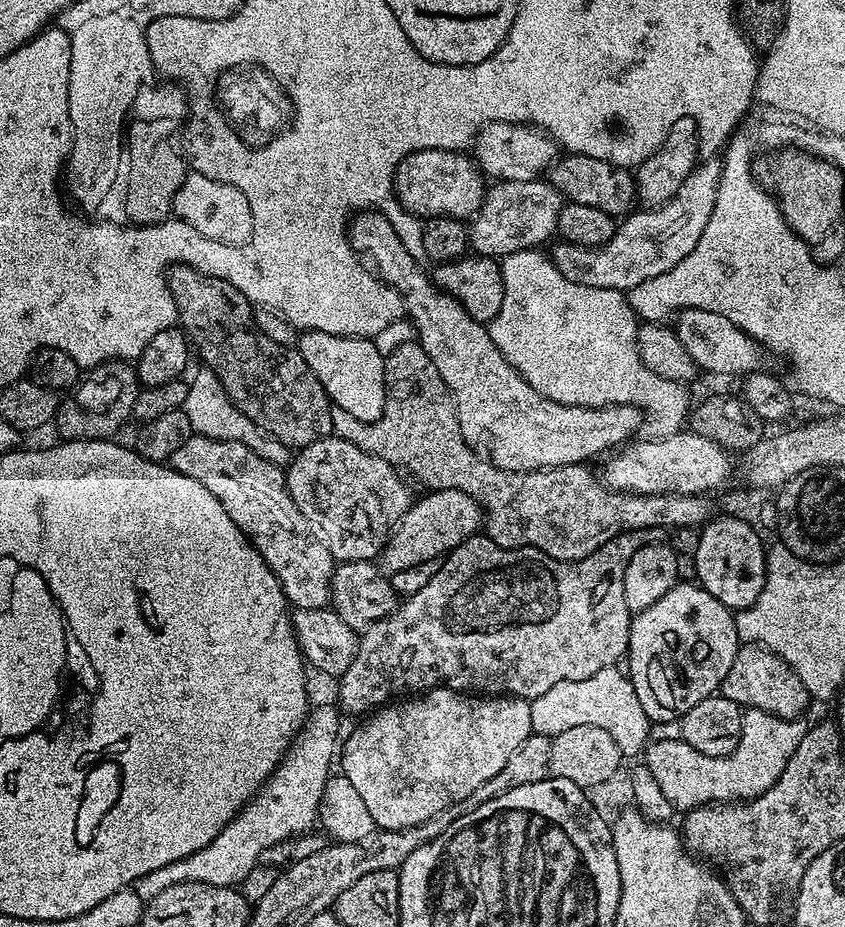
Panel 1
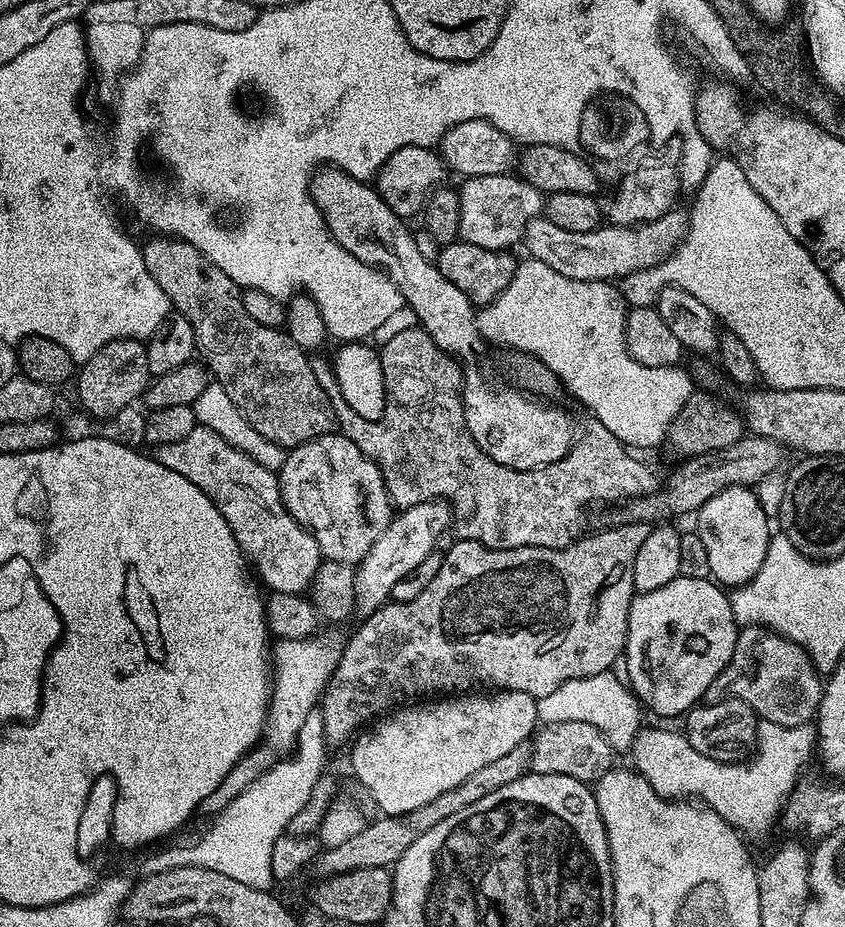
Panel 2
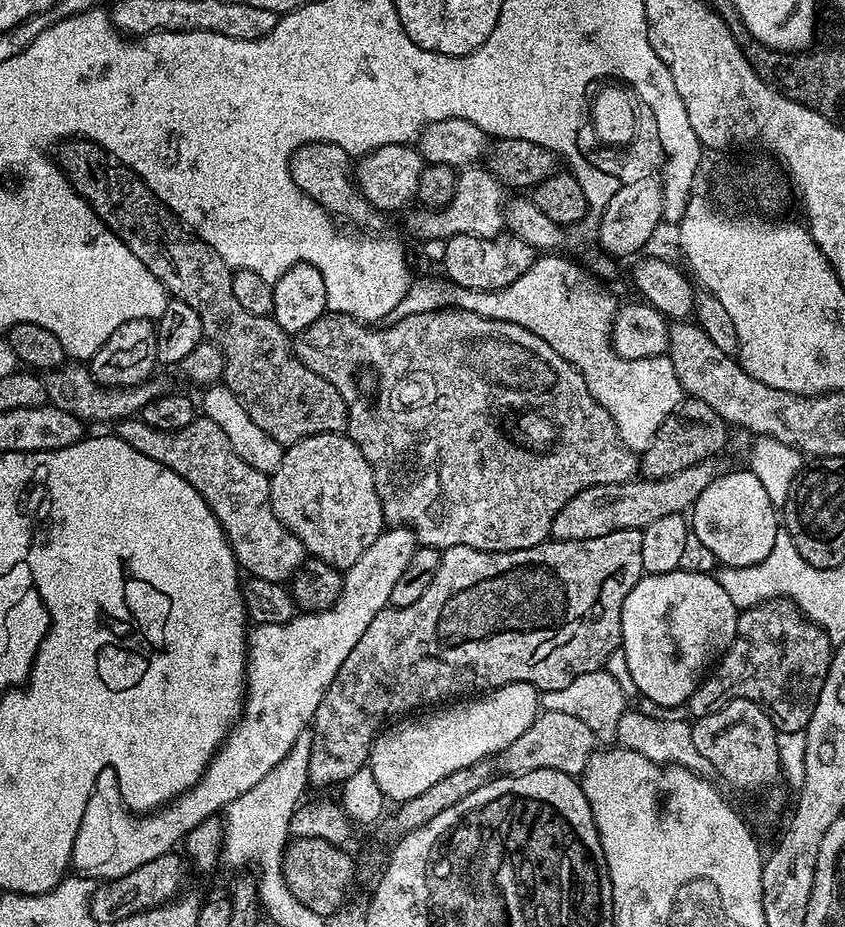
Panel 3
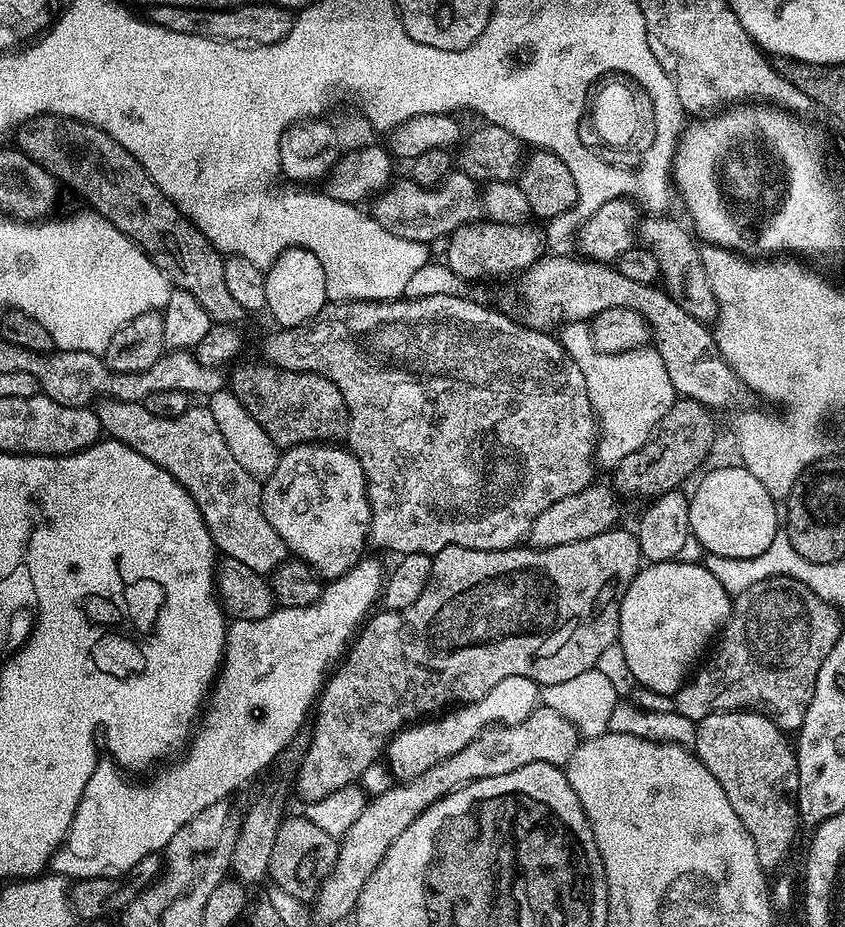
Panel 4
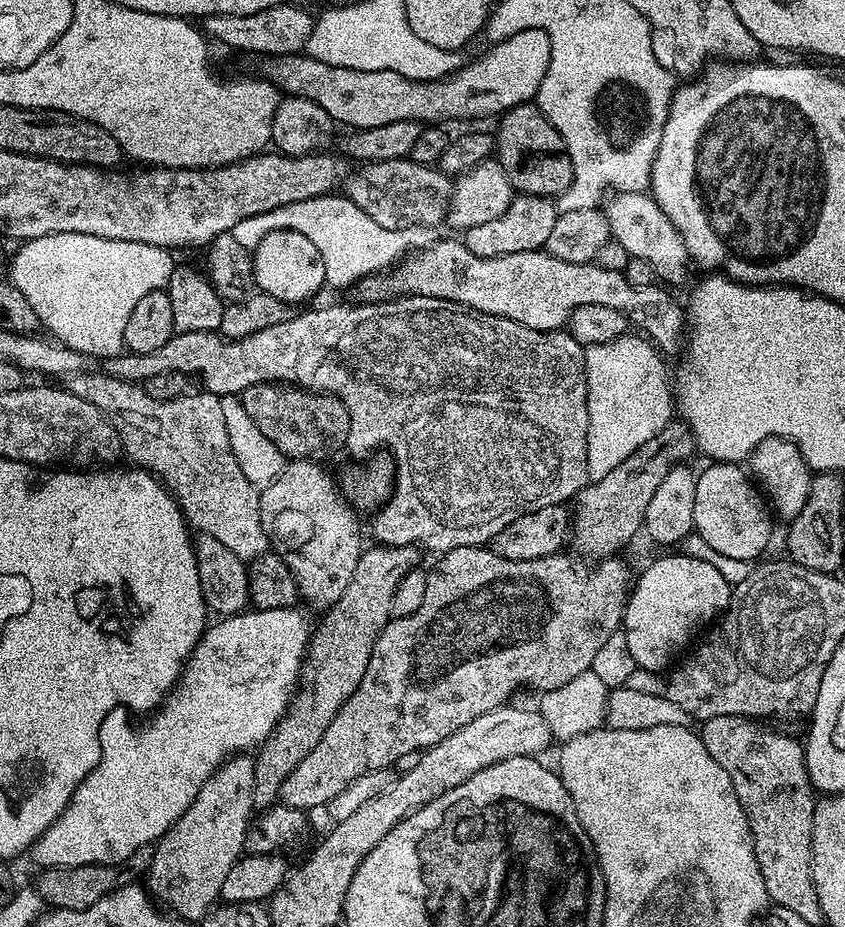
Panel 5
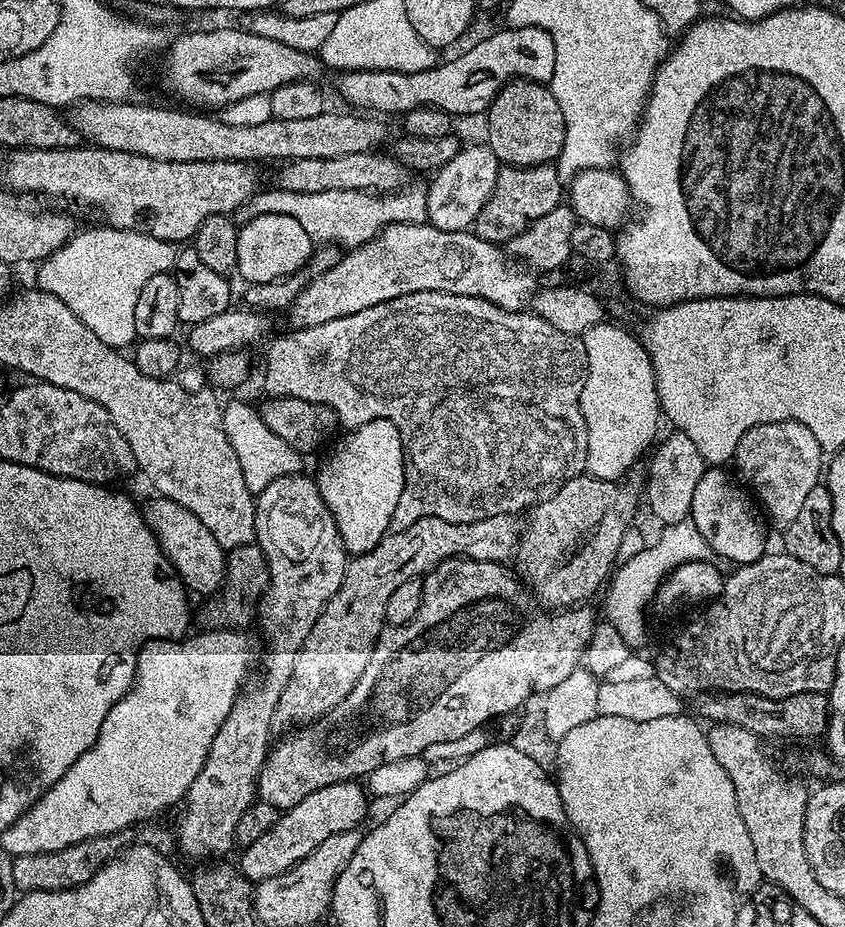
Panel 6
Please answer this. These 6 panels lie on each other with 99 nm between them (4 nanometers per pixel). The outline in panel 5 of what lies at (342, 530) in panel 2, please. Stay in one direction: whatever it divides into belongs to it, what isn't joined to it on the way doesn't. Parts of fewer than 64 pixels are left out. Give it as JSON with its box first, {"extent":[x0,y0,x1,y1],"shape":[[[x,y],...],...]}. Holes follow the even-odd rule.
{"extent":[260,458,362,610],"shape":[[[312,458],[285,463],[282,474],[278,474],[278,478],[274,478],[274,482],[270,482],[261,491],[260,517],[270,541],[271,551],[280,556],[286,566],[290,566],[290,574],[294,574],[294,582],[301,597],[305,601],[308,599],[314,607],[327,610],[338,598],[342,598],[346,586],[350,585],[362,553],[362,545],[360,546],[357,509],[345,499],[337,481],[335,484],[331,474],[320,464],[323,463]]]}

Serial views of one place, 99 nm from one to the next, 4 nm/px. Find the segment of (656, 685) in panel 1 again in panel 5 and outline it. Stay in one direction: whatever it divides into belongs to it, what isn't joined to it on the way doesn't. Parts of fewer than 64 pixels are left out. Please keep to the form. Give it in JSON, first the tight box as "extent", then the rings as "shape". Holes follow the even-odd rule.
{"extent":[622,554,733,674],"shape":[[[685,554],[658,557],[641,576],[635,577],[634,587],[624,606],[622,631],[626,636],[626,643],[628,643],[631,657],[634,658],[637,668],[645,668],[647,672],[657,674],[663,673],[663,668],[667,669],[693,643],[692,635],[703,624],[711,625],[723,613],[728,603],[732,601],[732,589],[733,585],[728,584],[722,578],[722,574],[708,562]]]}

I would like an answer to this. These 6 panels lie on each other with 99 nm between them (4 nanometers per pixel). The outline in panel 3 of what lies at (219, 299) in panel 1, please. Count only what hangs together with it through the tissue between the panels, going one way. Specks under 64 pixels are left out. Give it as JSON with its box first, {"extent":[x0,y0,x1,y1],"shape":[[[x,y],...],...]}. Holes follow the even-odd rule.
{"extent":[128,195,349,446],"shape":[[[152,195],[148,196],[148,240],[128,240],[133,252],[140,256],[143,266],[146,266],[158,282],[161,283],[169,297],[173,300],[186,302],[202,318],[202,330],[211,343],[220,347],[224,355],[224,374],[222,383],[232,391],[242,402],[246,414],[254,418],[255,424],[274,442],[282,446],[296,444],[302,438],[310,438],[314,434],[323,432],[343,433],[348,427],[349,401],[345,400],[334,385],[326,378],[314,374],[314,370],[307,368],[304,363],[292,353],[292,341],[289,333],[278,326],[278,322],[271,316],[255,316],[250,314],[234,298],[232,285],[233,269],[206,242],[198,237],[184,235],[180,229],[172,224],[171,217],[160,208],[156,208],[156,201]]]}

